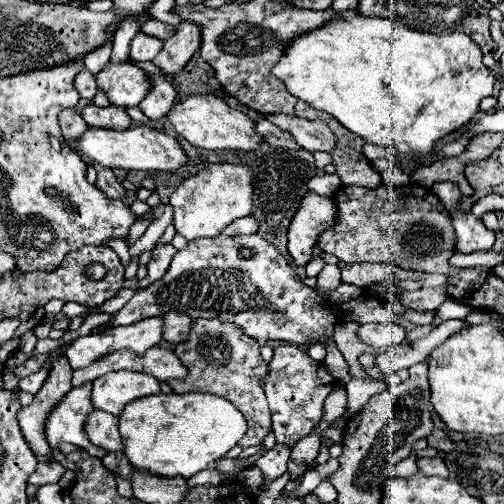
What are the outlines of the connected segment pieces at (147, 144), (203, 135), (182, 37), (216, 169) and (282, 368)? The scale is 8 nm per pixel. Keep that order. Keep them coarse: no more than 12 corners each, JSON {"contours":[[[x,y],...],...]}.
{"contours":[[[150,126],[88,128],[74,150],[122,170],[178,172],[180,142]],[[214,94],[166,116],[204,150],[254,150],[254,122]],[[180,22],[152,62],[176,74],[200,48],[200,28]],[[214,164],[170,204],[186,240],[250,214],[250,168]],[[278,344],[262,380],[278,444],[324,416],[334,378],[304,348]]]}

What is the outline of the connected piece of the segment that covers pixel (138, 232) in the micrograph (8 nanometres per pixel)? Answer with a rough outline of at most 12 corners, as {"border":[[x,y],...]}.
{"border":[[138,220],[130,226],[128,246],[146,232],[150,220]]}

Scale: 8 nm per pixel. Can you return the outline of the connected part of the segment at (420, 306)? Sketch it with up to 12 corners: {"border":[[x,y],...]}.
{"border":[[444,286],[400,292],[402,306],[434,312],[444,300]]}

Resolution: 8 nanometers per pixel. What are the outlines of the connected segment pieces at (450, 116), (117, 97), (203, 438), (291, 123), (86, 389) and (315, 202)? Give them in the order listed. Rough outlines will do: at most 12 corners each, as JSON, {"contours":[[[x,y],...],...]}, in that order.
{"contours":[[[336,18],[270,74],[426,156],[496,80],[466,34]],[[108,62],[96,76],[114,106],[138,106],[148,74],[132,62]],[[152,394],[120,412],[124,454],[190,478],[246,434],[214,394]],[[272,114],[304,150],[332,152],[336,136],[322,120]],[[92,384],[72,388],[48,414],[44,432],[52,452],[60,442],[94,458],[106,450],[90,444],[84,420]],[[308,192],[288,226],[288,252],[312,260],[336,220],[328,196]]]}

